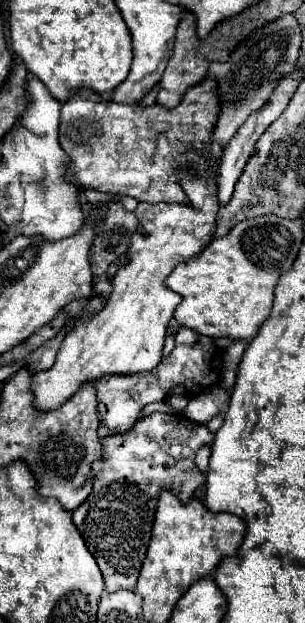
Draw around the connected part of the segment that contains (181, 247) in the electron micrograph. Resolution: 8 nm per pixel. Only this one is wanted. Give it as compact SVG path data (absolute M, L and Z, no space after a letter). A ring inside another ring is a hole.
M179 170L181 186L187 192L189 204L147 204L139 202L135 214L139 228L127 250L129 262L113 278L113 292L107 306L93 320L79 320L75 328L61 342L53 368L37 372L31 378L33 406L39 412L51 412L65 404L85 382L97 382L107 374L137 374L153 370L161 356L167 326L173 318L181 296L167 290L165 278L171 270L201 254L215 232L215 218L219 212L215 180L207 182L187 170Z

